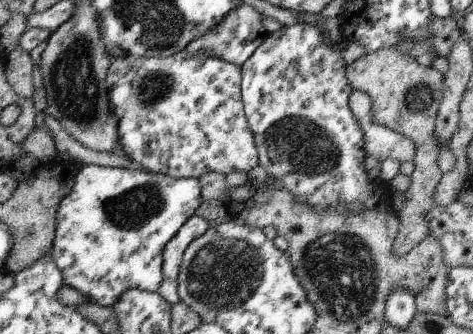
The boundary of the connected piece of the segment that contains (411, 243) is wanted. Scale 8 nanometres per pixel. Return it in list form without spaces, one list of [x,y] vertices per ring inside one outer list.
[[[394,46],[367,52],[362,58],[348,64],[346,75],[354,90],[371,95],[373,120],[398,133],[406,134],[417,149],[413,159],[416,170],[412,174],[412,185],[404,193],[404,205],[398,211],[400,233],[393,247],[393,252],[397,256],[406,256],[431,235],[427,214],[438,206],[432,197],[436,185],[442,179],[443,171],[436,164],[439,147],[434,133],[441,99],[444,98],[444,75],[434,67],[423,66],[416,58],[404,54]]]

